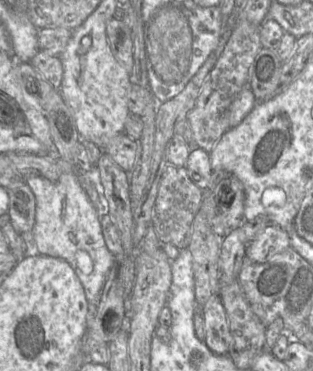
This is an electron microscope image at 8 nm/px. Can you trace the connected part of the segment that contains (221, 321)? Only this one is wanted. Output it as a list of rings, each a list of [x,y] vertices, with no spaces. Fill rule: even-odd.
[[[218,294],[201,308],[204,318],[205,344],[215,354],[228,354],[230,331],[226,311]]]

